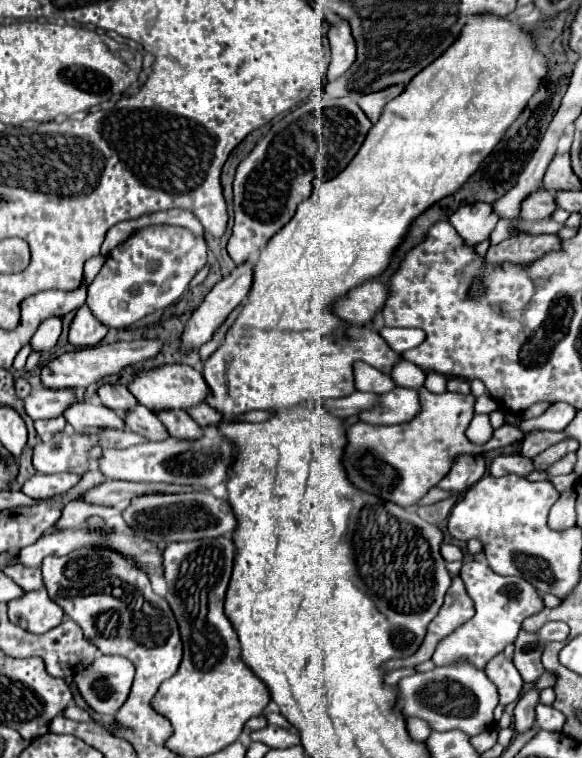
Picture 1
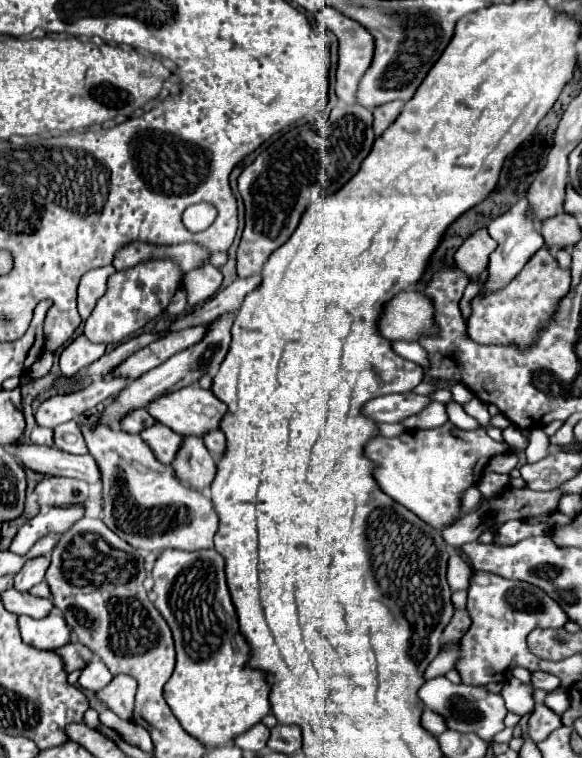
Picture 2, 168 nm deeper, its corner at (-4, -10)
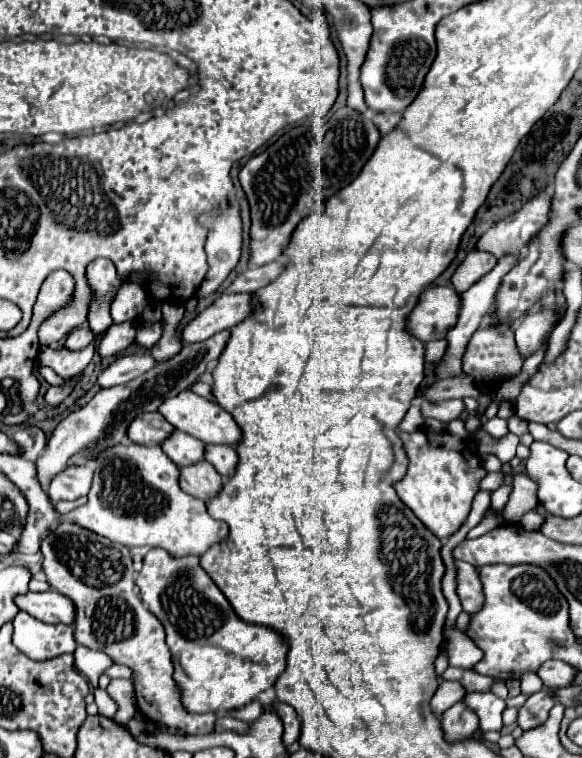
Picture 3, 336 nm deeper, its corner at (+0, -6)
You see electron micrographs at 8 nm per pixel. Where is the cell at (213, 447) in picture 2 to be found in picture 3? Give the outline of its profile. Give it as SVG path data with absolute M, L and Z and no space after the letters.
M206 445L204 457L224 477L228 477L238 463L238 455L236 455L234 447L228 447L228 445Z

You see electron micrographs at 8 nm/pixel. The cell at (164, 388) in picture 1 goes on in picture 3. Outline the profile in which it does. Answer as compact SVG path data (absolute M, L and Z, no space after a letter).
M186 389L180 391L180 395L166 399L158 411L166 417L168 423L172 423L174 429L184 431L196 439L200 439L202 443L226 443L226 445L236 445L242 437L240 427L236 425L236 421L232 419L232 415L228 415L228 411L224 411L216 401L210 401L206 397L196 395L194 391Z

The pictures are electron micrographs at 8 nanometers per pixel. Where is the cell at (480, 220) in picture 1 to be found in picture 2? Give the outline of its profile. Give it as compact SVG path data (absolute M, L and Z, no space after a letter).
M476 231L476 235L468 237L462 247L456 251L454 261L462 273L470 279L478 277L488 267L488 257L496 249L496 241L488 235L488 231Z

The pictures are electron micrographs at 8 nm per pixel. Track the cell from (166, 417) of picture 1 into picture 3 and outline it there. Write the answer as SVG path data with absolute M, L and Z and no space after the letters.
M194 463L188 467L180 467L180 487L200 499L210 499L222 487L222 475L208 463Z

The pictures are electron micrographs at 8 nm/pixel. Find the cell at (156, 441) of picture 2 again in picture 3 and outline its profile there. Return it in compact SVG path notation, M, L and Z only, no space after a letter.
M172 431L172 435L168 439L164 439L164 445L160 445L162 451L178 465L192 465L196 461L204 459L204 443L200 443L198 439L192 439L190 435L182 433L182 431Z

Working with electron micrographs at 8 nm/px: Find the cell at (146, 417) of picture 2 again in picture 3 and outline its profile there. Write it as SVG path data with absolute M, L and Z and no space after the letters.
M154 411L138 415L128 427L128 437L140 445L162 443L172 433L172 429L174 427L158 411Z

